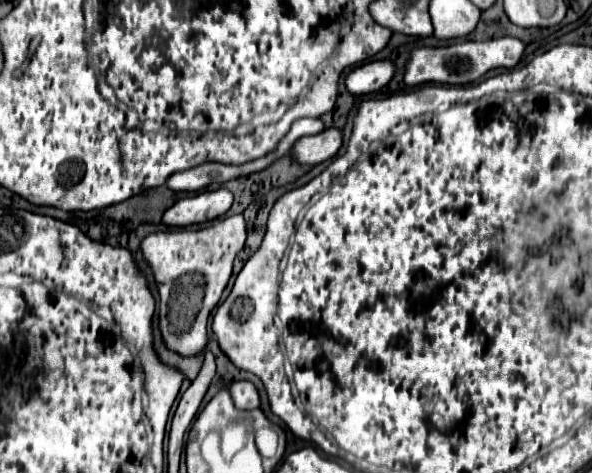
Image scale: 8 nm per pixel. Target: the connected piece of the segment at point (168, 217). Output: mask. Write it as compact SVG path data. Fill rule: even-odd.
M227 189L203 191L193 197L179 199L173 207L163 213L163 225L167 227L189 227L205 221L213 221L229 211L233 195Z

